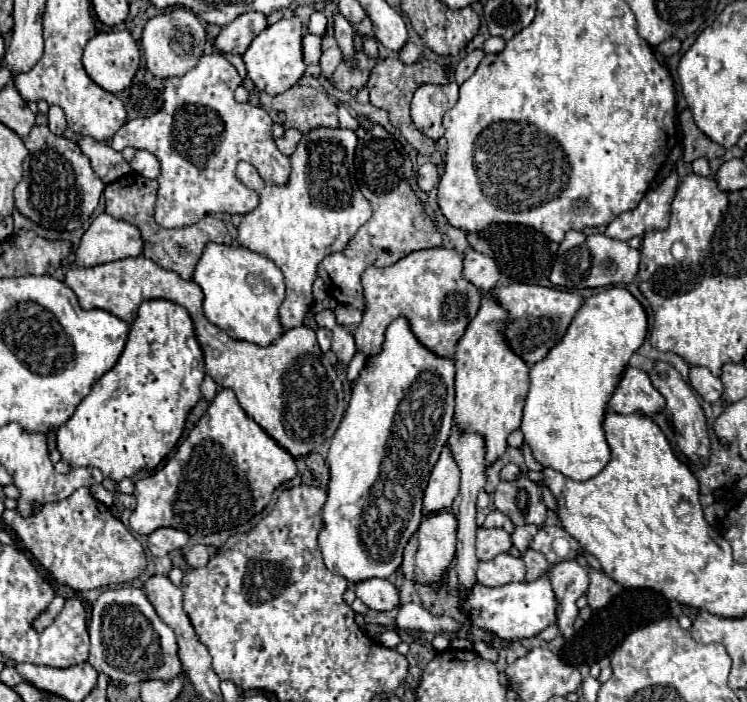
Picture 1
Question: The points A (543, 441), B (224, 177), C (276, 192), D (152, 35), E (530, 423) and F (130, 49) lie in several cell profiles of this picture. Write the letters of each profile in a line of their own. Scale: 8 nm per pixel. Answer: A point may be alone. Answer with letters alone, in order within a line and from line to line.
A E
B
C
D
F

